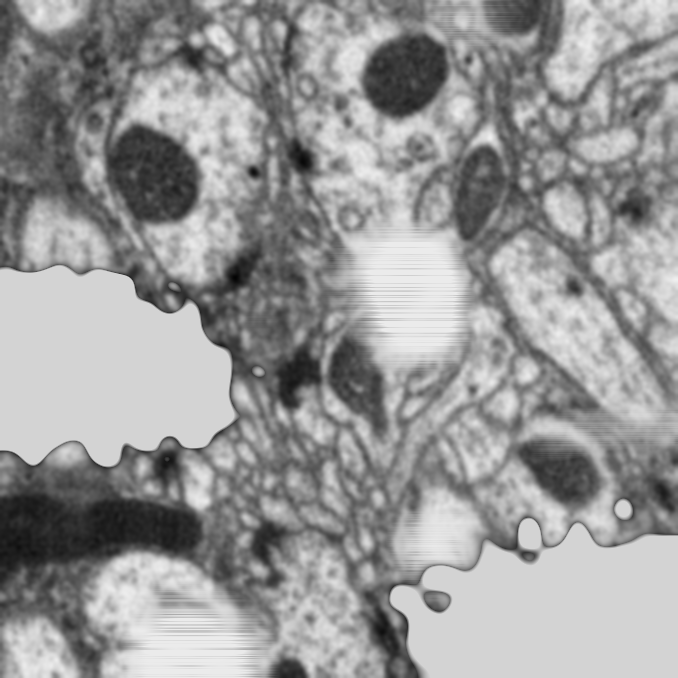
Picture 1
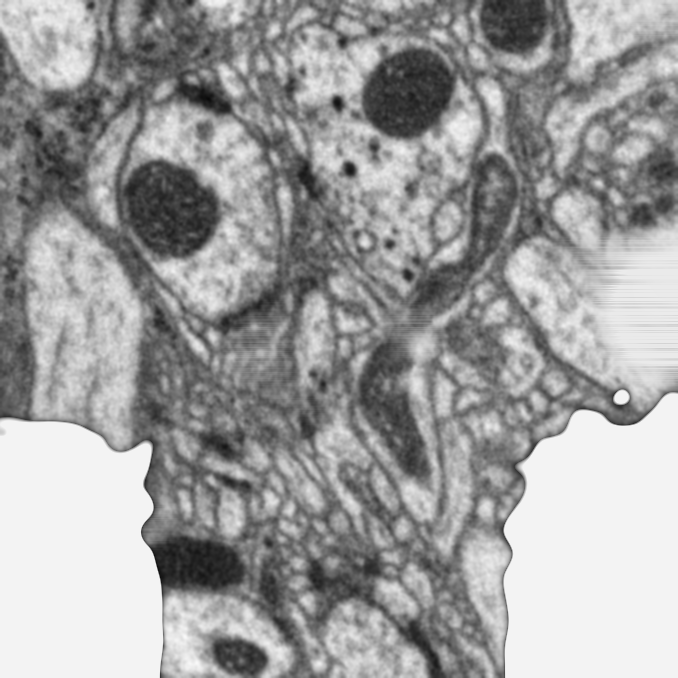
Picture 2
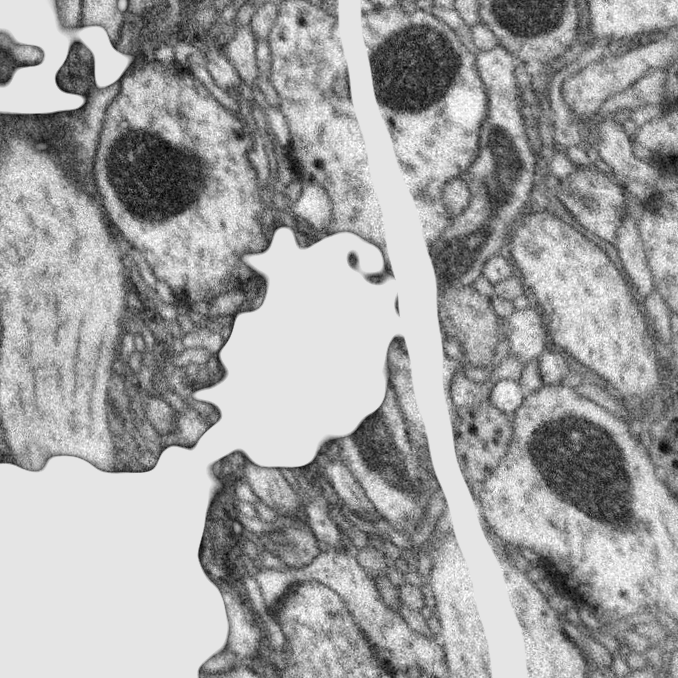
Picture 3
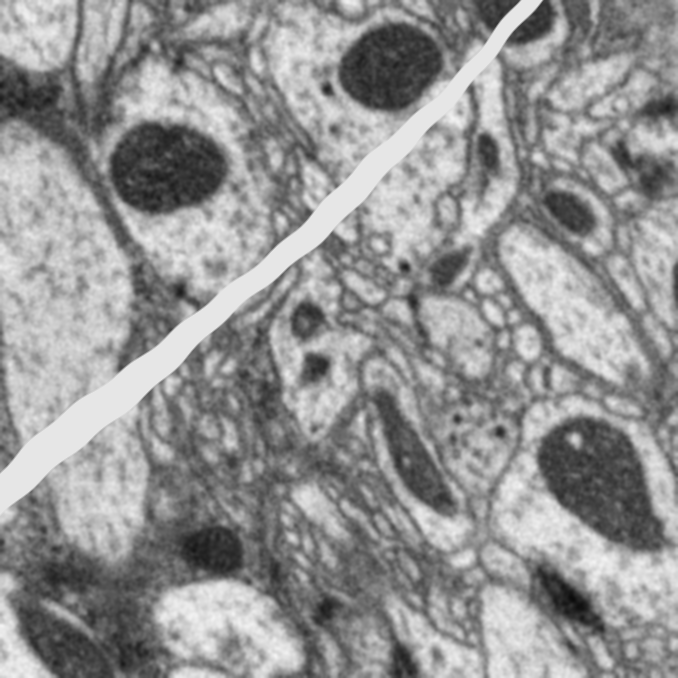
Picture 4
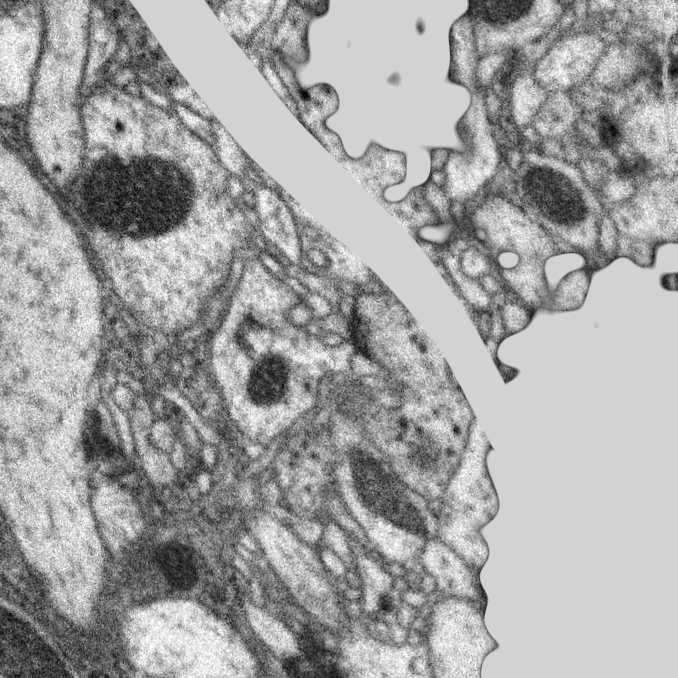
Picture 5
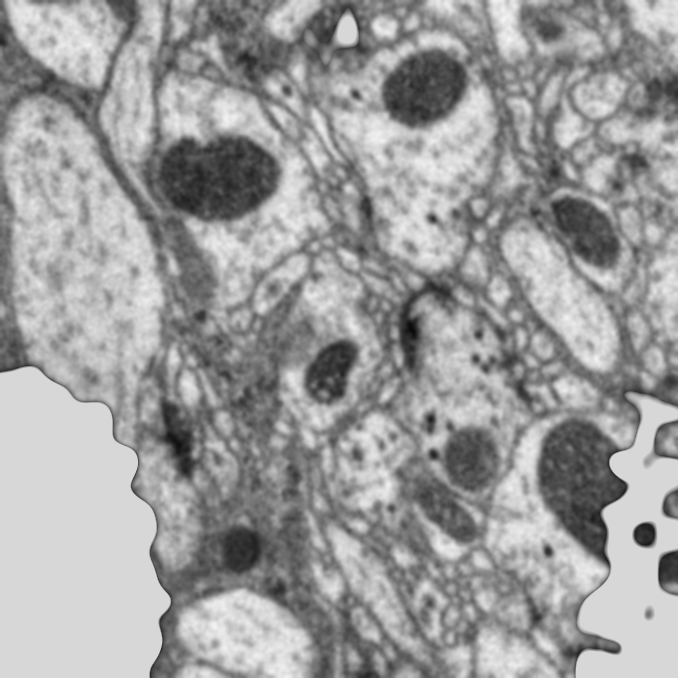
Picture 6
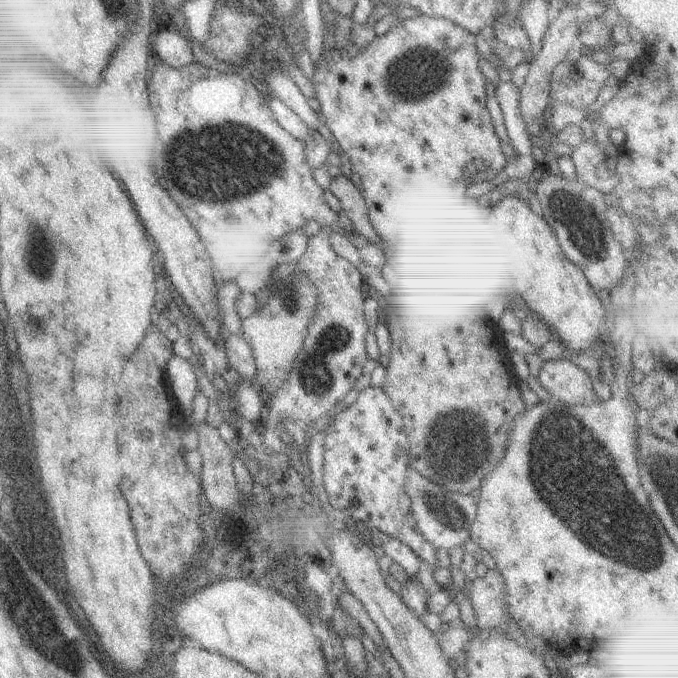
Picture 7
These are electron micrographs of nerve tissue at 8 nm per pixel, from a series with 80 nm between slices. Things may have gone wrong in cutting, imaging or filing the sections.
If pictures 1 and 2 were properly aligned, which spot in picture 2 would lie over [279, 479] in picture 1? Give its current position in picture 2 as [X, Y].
[309, 506]

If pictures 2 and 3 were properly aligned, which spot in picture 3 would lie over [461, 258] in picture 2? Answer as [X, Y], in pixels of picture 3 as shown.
[467, 234]

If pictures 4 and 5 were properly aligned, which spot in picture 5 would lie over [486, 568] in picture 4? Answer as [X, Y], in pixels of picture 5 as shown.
[432, 569]

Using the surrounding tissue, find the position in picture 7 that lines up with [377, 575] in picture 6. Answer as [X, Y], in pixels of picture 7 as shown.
[364, 561]

